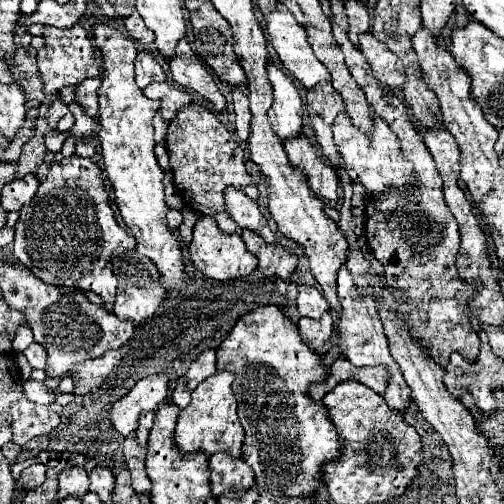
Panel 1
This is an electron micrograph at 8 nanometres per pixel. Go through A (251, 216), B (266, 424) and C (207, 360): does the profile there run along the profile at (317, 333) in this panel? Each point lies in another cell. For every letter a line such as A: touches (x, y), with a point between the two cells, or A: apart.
A: apart
B: touches (303, 342)
C: apart

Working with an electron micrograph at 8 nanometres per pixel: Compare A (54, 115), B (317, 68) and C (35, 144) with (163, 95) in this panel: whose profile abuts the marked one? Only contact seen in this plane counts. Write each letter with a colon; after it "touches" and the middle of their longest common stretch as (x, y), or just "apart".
A: apart
B: apart
C: apart

